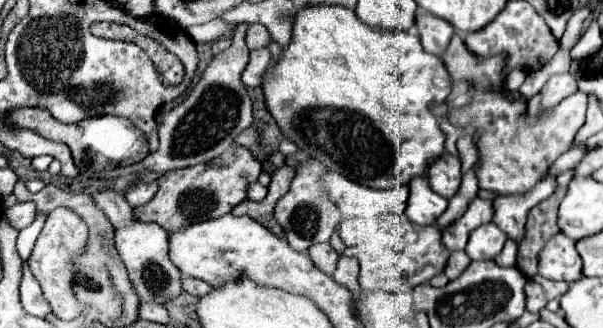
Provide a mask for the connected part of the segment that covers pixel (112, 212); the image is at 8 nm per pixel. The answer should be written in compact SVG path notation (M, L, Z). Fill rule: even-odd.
M105 189L105 191L95 191L91 193L91 199L95 205L109 217L109 221L115 227L115 245L121 253L121 259L129 271L129 281L133 289L137 291L141 301L151 301L165 305L169 299L175 299L183 293L181 279L183 273L171 263L167 251L169 251L169 233L159 227L157 223L141 223L133 217L129 211L129 203L123 199L121 193Z

